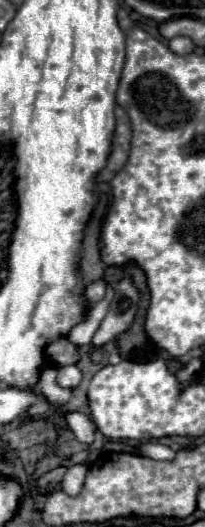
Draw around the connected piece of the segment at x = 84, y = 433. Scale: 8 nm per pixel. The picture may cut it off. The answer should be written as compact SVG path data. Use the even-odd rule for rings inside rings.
M71 412L71 414L67 414L65 418L67 418L67 424L69 424L69 428L73 430L73 434L77 436L79 442L83 442L83 444L93 444L93 440L95 440L95 438L93 438L95 426L93 426L93 422L91 422L89 416L85 416L85 414L81 414L81 412Z

